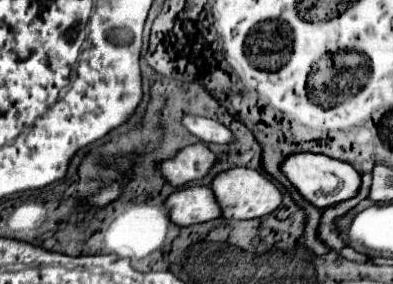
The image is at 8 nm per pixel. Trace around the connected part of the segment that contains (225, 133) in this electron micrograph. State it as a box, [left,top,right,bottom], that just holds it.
[181,116,233,144]

